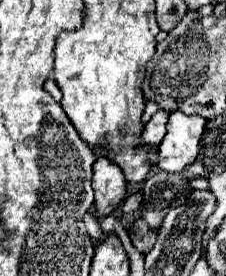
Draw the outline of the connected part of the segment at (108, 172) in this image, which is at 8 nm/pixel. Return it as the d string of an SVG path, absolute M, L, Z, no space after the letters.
M98 157L94 163L92 189L96 195L94 205L98 217L110 215L126 199L126 181L120 167L106 157Z

